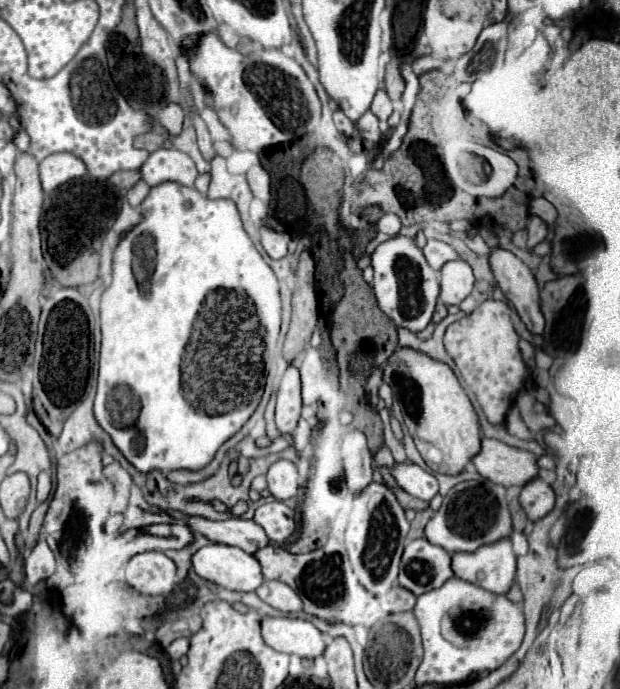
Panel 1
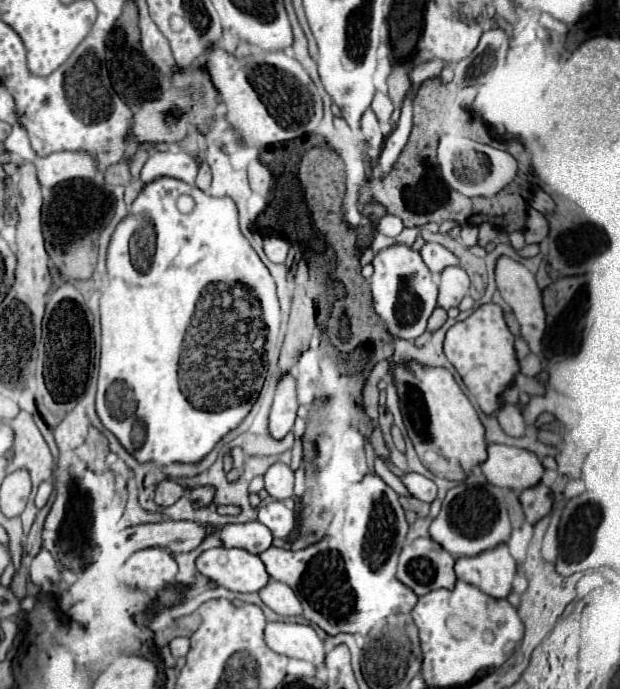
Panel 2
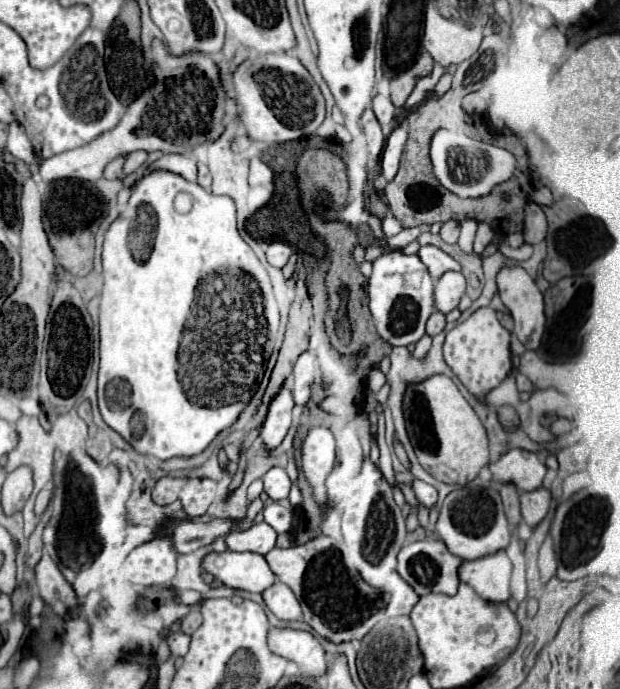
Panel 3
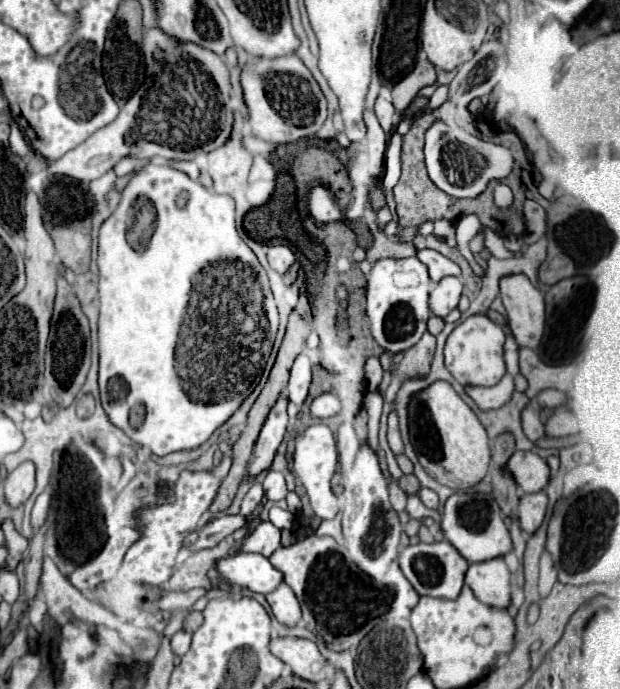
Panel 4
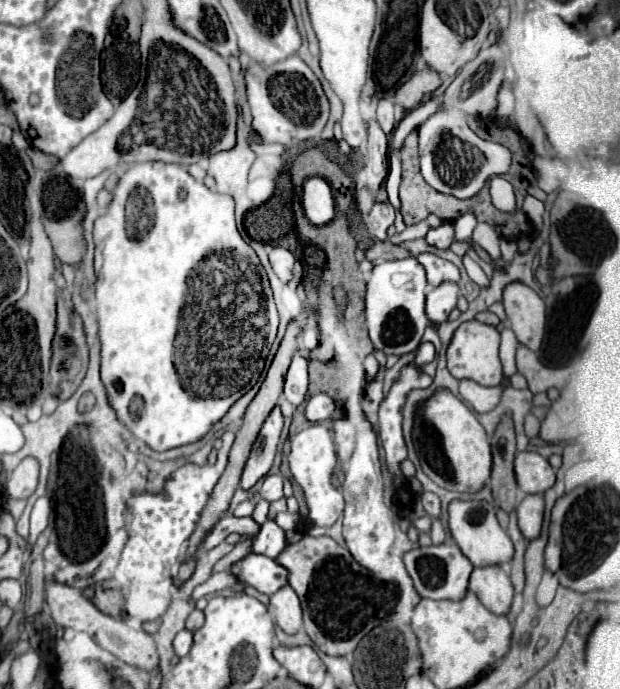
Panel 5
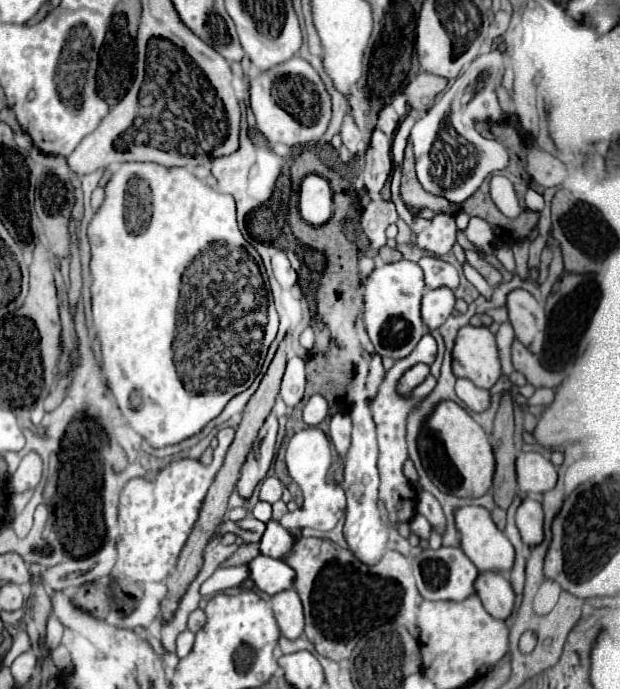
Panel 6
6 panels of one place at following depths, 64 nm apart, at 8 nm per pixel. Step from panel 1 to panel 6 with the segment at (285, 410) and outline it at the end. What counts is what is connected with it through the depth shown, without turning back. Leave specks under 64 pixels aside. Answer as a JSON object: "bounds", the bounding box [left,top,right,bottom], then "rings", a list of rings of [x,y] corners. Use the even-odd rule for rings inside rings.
{"bounds":[236,414,278,500],"rings":[[[270,414],[256,436],[256,442],[254,442],[254,446],[252,446],[244,466],[242,466],[242,474],[240,474],[238,484],[236,484],[236,490],[244,500],[248,500],[252,496],[258,482],[270,470],[270,464],[272,464],[272,458],[276,452],[274,450],[276,432],[278,432],[278,420],[274,414]]]}

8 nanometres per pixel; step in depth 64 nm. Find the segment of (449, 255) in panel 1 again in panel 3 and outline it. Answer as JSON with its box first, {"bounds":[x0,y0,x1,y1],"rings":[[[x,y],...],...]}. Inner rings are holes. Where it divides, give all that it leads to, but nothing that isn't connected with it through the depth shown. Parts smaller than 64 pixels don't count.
{"bounds":[418,246,460,280],"rings":[[[422,246],[420,252],[418,252],[418,256],[420,256],[420,260],[426,264],[430,276],[436,278],[436,280],[438,280],[444,272],[448,272],[448,270],[460,272],[460,264],[458,264],[452,256],[448,256],[448,254],[442,252],[440,248],[436,248],[436,246]]]}

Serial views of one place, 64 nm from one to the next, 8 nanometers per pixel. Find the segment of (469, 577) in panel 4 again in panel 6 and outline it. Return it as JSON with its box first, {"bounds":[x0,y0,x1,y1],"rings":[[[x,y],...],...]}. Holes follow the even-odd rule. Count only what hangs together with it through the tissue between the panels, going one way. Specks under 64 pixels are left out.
{"bounds":[476,572,514,620],"rings":[[[496,572],[480,574],[480,578],[476,580],[476,594],[480,596],[482,606],[490,616],[506,620],[512,614],[514,592],[510,582],[502,574]]]}

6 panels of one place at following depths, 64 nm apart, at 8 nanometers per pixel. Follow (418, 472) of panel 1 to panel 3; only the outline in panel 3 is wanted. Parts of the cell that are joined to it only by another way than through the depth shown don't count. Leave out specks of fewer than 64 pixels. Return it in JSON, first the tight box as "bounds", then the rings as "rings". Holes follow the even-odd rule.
{"bounds":[412,480,438,508],"rings":[[[414,480],[412,482],[412,490],[414,490],[416,498],[420,500],[420,504],[424,504],[426,508],[432,508],[436,504],[436,500],[438,500],[436,488],[430,486],[430,484],[426,484],[426,482],[422,482],[422,480]]]}

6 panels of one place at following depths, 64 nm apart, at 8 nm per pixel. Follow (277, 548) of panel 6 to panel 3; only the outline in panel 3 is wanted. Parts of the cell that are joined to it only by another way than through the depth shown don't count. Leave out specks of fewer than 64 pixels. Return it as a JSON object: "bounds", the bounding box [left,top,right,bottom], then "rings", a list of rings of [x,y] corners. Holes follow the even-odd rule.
{"bounds":[226,524,276,554],"rings":[[[252,524],[252,528],[248,528],[246,532],[240,530],[232,530],[230,534],[226,534],[226,544],[228,550],[234,552],[256,552],[256,554],[268,554],[274,546],[276,546],[276,530],[266,524]]]}

